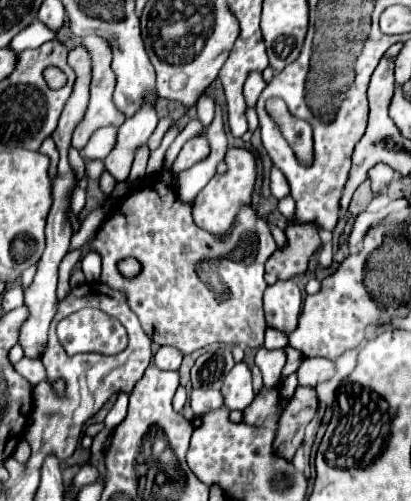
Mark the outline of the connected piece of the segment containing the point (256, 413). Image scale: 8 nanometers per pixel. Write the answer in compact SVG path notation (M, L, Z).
M262 389L262 393L252 401L252 405L244 411L244 421L248 425L260 427L264 419L272 413L278 413L280 409L280 399L278 399L278 389Z

